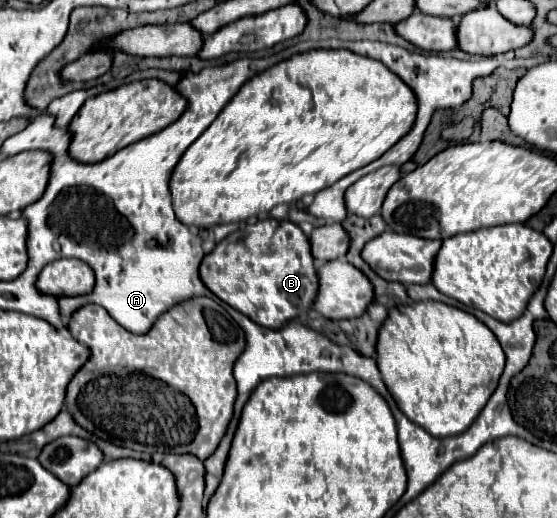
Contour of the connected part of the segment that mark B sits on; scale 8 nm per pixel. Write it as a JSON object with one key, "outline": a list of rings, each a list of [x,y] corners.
{"outline":[[[258,219],[230,233],[204,257],[200,277],[224,303],[246,313],[258,325],[270,325],[270,329],[280,329],[300,313],[310,311],[320,287],[310,239],[288,219]]]}

